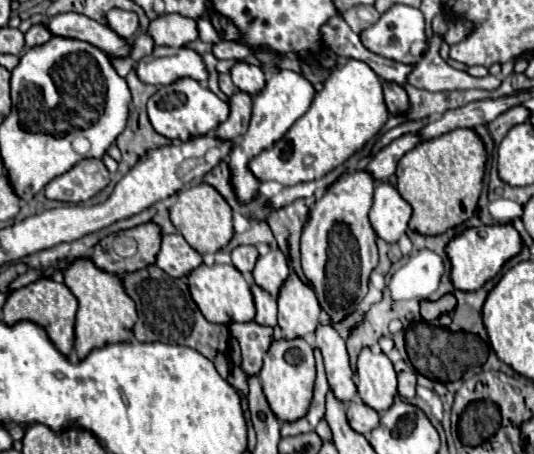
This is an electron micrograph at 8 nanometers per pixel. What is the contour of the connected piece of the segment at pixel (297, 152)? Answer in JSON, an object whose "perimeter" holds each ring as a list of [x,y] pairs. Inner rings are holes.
{"perimeter":[[[326,49],[322,53],[326,55],[320,59],[320,65],[330,71],[324,81],[324,89],[316,93],[312,109],[308,109],[308,113],[304,113],[304,117],[300,117],[300,121],[296,121],[280,141],[276,141],[270,149],[264,149],[248,163],[248,169],[258,181],[276,181],[290,187],[302,181],[320,179],[362,149],[366,141],[372,139],[388,121],[390,113],[382,97],[380,77],[362,61],[348,59],[346,65],[338,67],[332,51]],[[308,153],[314,155],[314,165],[306,169],[302,165],[302,157]]]}

